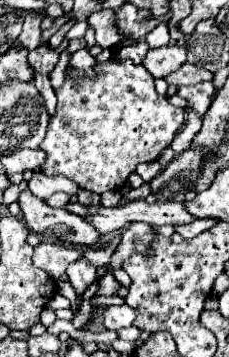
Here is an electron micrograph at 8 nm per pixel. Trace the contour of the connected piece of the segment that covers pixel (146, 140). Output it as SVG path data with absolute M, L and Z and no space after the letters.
M105 61L95 65L93 77L81 77L75 81L65 71L65 83L55 89L57 93L57 111L49 119L49 127L45 139L41 141L41 149L47 153L45 163L41 165L41 173L53 177L63 175L77 183L79 189L87 189L91 193L119 191L125 187L127 177L135 171L139 163L155 161L165 147L171 145L175 133L185 123L185 111L173 107L167 97L155 91L155 79L145 73L143 65L133 65L133 61Z

